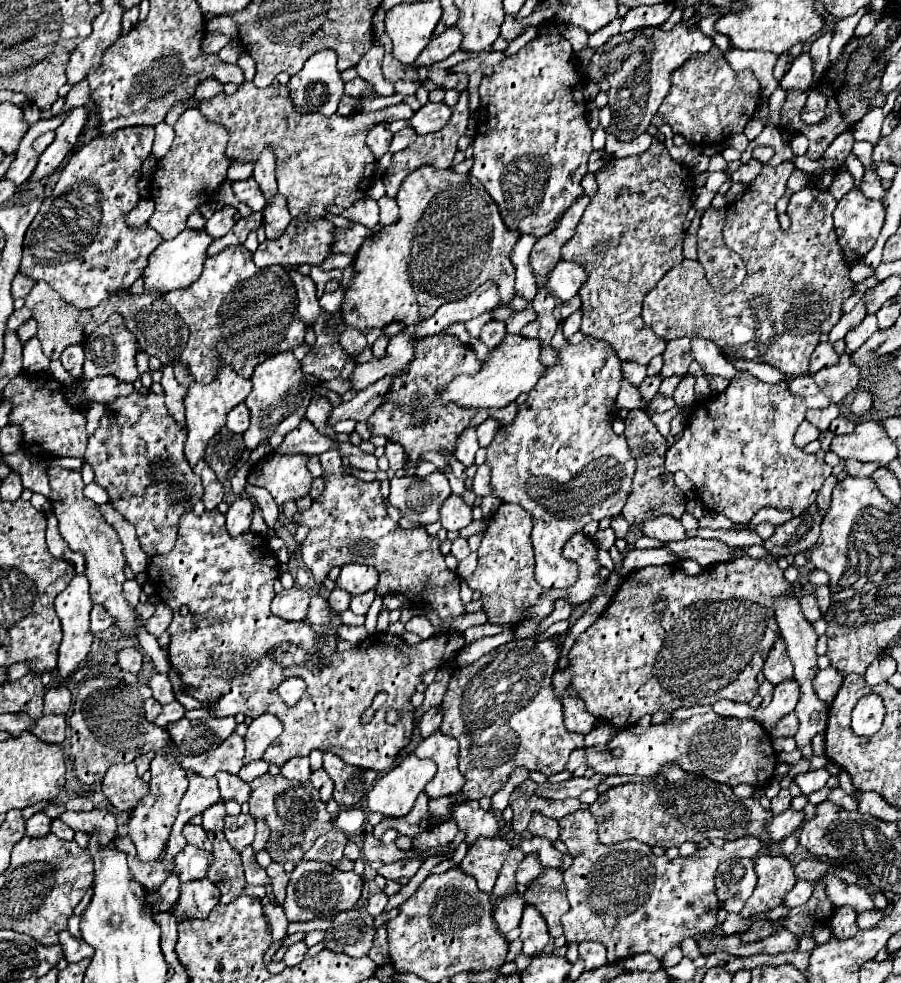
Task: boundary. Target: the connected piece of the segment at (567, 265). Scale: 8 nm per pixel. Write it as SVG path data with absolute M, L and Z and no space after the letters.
M561 260L559 266L555 266L555 270L549 276L549 290L565 302L579 294L585 280L587 280L587 272L579 264Z

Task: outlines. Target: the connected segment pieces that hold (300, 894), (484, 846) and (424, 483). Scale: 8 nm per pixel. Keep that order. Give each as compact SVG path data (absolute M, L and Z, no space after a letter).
M301 860L289 876L287 898L283 902L285 914L291 922L309 922L315 918L335 918L343 910L351 910L359 900L363 880L355 872L341 872L333 864Z
M479 838L463 858L461 868L477 878L477 884L483 892L491 894L509 850L511 846L505 838Z
M441 472L429 474L427 478L403 476L391 480L389 502L401 508L405 518L411 518L419 526L425 526L439 520L439 508L449 498L449 494L449 480Z

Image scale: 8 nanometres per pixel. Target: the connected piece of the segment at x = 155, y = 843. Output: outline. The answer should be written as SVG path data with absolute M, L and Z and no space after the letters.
M165 748L163 752L155 754L151 762L151 782L149 782L151 794L147 794L147 798L143 798L139 808L131 812L131 820L129 820L129 838L137 846L137 856L141 862L151 862L159 858L171 834L171 826L177 818L177 806L187 790L187 782L189 782L187 772L181 768L177 758L173 756L173 748Z

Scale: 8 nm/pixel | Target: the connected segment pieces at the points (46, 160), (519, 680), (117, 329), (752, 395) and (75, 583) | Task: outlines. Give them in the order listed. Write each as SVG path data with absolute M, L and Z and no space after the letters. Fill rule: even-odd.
M83 106L69 112L63 124L55 130L55 140L51 142L51 146L39 156L39 164L33 176L29 178L29 182L43 182L57 170L57 166L61 166L61 162L73 152L77 138L81 136L87 124L87 118L89 118L89 110Z
M565 634L551 636L543 642L535 642L533 638L513 640L491 650L489 654L483 654L477 662L453 670L445 698L441 702L441 732L453 736L461 744L459 770L465 774L467 780L467 784L463 786L463 794L471 800L479 800L483 796L491 798L495 792L499 792L515 766L527 766L529 770L543 772L545 776L563 772L571 750L584 747L582 734L567 732L563 724L563 704L551 686L559 648L563 644Z
M113 314L105 324L101 324L97 330L93 330L91 340L85 344L83 376L87 380L93 380L97 376L111 374L119 382L135 382L139 378L139 372L137 372L137 366L135 366L135 352L137 352L135 336L125 328L123 318L119 314Z
M841 354L835 366L819 370L815 376L821 386L815 396L793 396L787 380L765 384L751 372L737 374L721 394L711 394L695 402L687 418L683 436L667 450L665 470L685 472L709 512L721 512L735 524L747 524L761 508L789 510L801 516L815 504L831 466L793 444L797 426L811 408L839 404L857 388L859 368L851 366L849 354Z
M75 574L75 578L69 582L69 586L63 590L63 594L59 594L59 598L55 600L55 614L61 620L61 628L63 628L63 642L59 648L59 662L57 662L57 672L61 678L67 678L77 668L77 664L87 658L87 652L93 644L93 634L89 630L91 608L93 608L93 602L89 598L87 576Z

